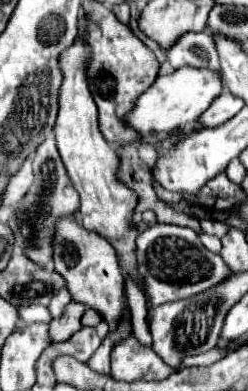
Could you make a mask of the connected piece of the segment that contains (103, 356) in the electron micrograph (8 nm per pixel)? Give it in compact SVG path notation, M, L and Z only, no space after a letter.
M128 321L122 323L122 325L118 327L118 331L108 333L106 339L102 341L100 349L92 355L92 359L90 359L90 369L98 371L98 373L102 373L102 375L110 375L110 351L112 351L112 347L114 347L114 343L116 343L118 339L126 337L128 333L130 333L130 323L128 323Z

